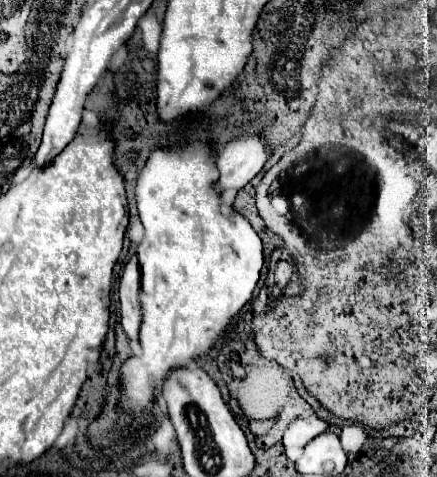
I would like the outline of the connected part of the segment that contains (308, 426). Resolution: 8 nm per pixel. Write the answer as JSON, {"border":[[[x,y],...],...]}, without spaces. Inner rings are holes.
{"border":[[[307,416],[307,418],[295,418],[289,428],[285,430],[283,436],[283,444],[285,444],[285,452],[289,454],[289,458],[295,460],[295,456],[299,456],[299,452],[319,434],[323,434],[329,428],[329,424],[325,420],[321,420],[319,416]]]}

